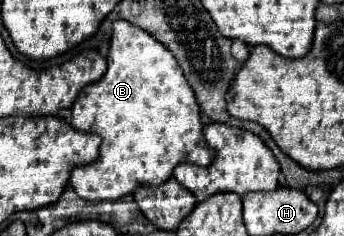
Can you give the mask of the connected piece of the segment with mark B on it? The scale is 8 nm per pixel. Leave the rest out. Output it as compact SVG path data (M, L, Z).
M118 20L114 24L108 54L108 70L102 80L86 86L82 94L78 94L72 106L70 124L80 132L102 136L100 160L88 166L74 168L70 176L70 184L76 190L76 194L90 202L118 200L122 196L132 194L138 186L144 184L160 186L172 178L172 172L180 162L192 162L198 166L210 166L214 162L214 150L204 140L200 106L174 54L146 30L126 20Z

